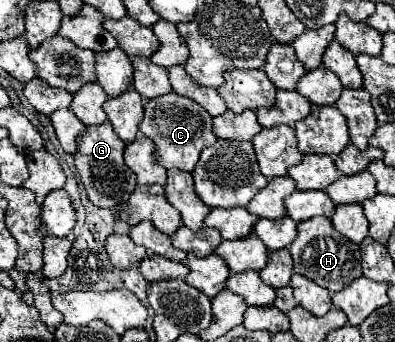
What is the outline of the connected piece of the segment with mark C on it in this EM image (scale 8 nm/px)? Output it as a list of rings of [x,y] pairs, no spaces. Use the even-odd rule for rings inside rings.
[[[168,93],[146,101],[140,131],[156,143],[156,161],[164,169],[180,169],[188,173],[194,171],[202,149],[214,145],[216,141],[216,135],[212,133],[210,113],[192,99],[186,99],[178,93]]]

